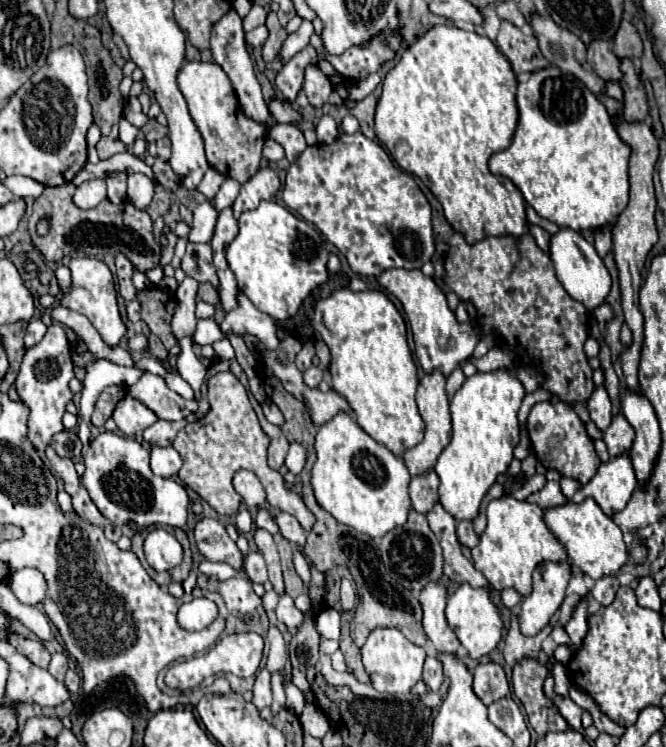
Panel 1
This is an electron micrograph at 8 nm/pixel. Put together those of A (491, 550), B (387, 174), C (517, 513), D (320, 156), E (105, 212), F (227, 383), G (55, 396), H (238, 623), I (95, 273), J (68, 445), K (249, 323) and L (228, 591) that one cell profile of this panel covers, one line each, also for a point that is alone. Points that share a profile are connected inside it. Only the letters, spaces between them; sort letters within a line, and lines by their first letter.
A C
B D
E
F
G
H L
I
J
K

